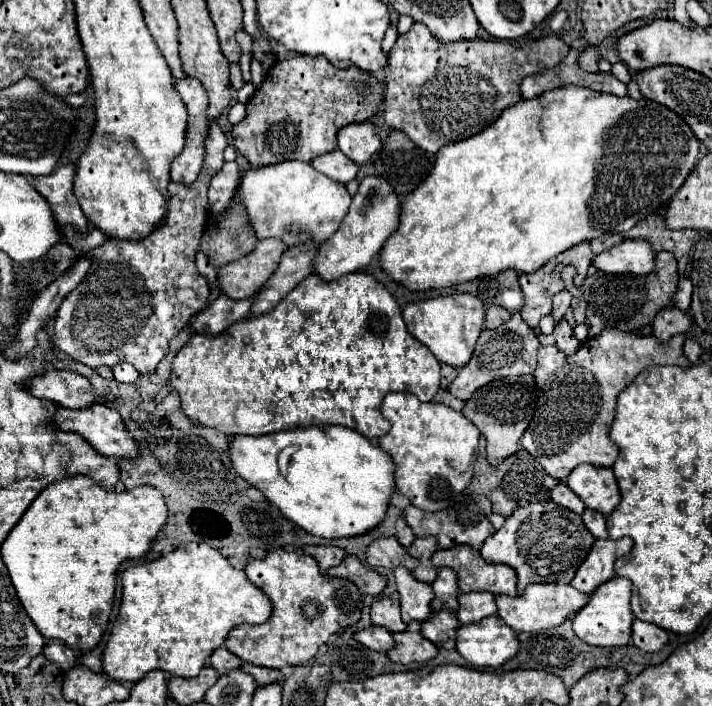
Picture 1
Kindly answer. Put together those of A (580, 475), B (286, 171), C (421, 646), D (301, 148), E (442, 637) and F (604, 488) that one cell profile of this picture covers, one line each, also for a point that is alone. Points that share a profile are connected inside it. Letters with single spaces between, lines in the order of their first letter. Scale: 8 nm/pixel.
A F
B
C
D
E

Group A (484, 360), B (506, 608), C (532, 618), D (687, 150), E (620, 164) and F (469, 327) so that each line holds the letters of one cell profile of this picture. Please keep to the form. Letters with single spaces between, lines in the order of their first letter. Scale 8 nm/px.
A
B C
D E
F

